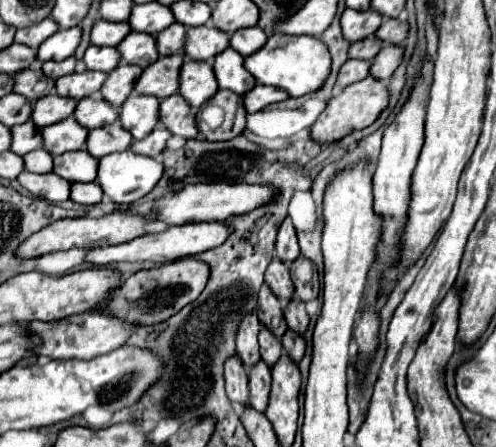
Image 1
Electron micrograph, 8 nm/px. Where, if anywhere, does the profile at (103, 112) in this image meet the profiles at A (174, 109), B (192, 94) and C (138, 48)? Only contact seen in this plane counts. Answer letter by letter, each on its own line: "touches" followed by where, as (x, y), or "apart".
A: apart
B: apart
C: apart

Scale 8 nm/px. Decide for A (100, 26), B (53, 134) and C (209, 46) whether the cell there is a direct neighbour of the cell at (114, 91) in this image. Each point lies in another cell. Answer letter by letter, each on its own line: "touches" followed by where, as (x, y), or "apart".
A: apart
B: apart
C: apart

